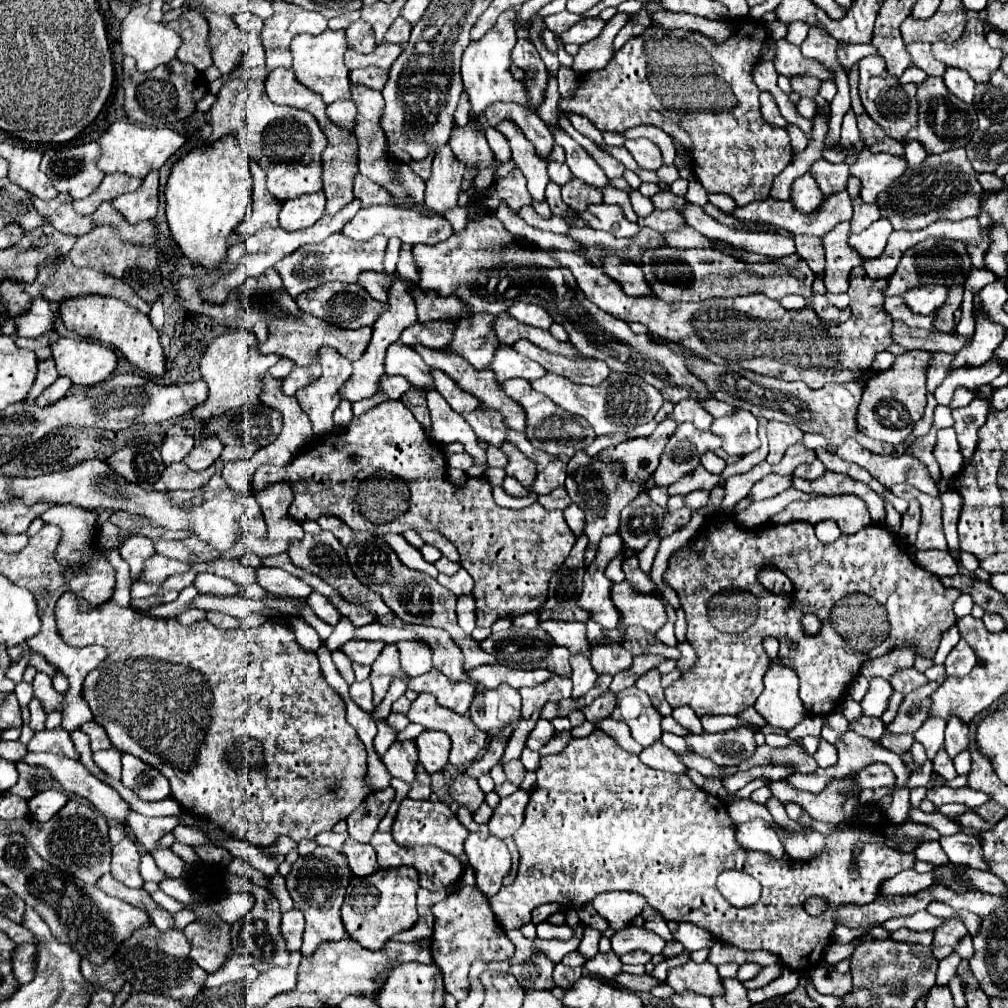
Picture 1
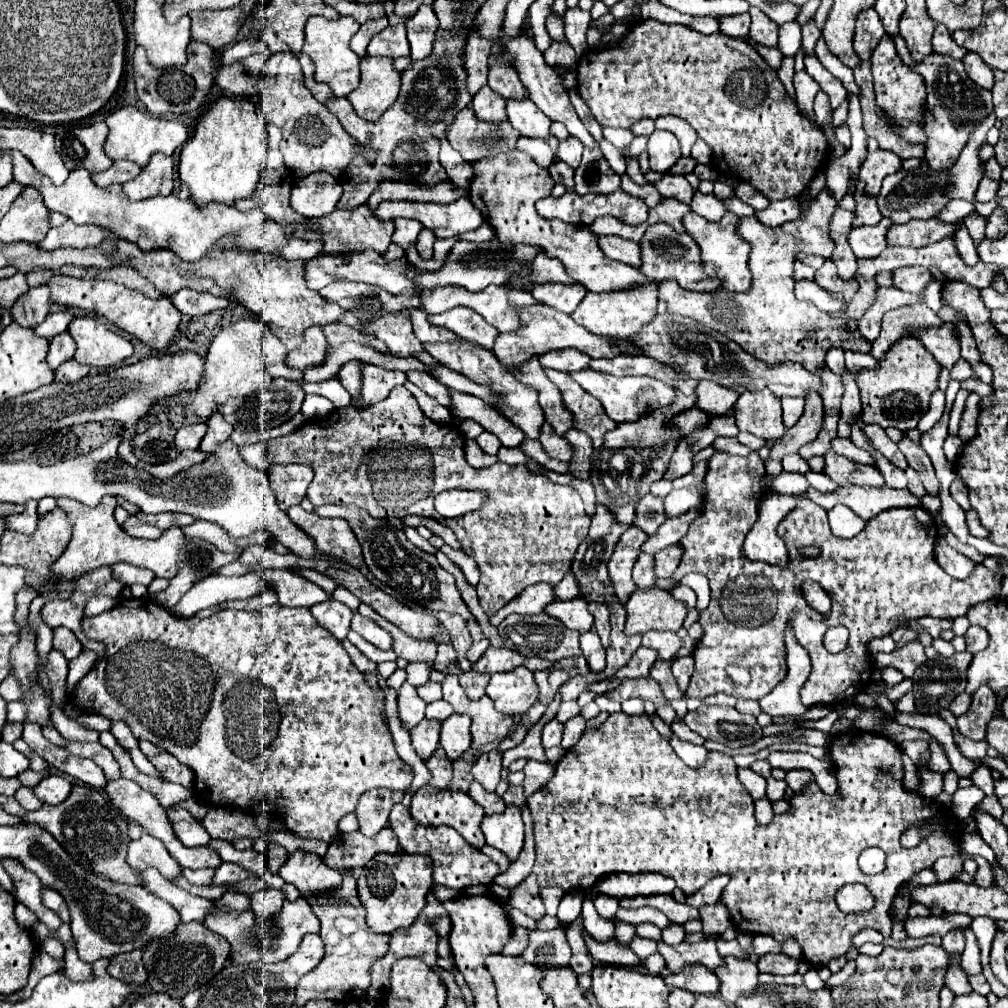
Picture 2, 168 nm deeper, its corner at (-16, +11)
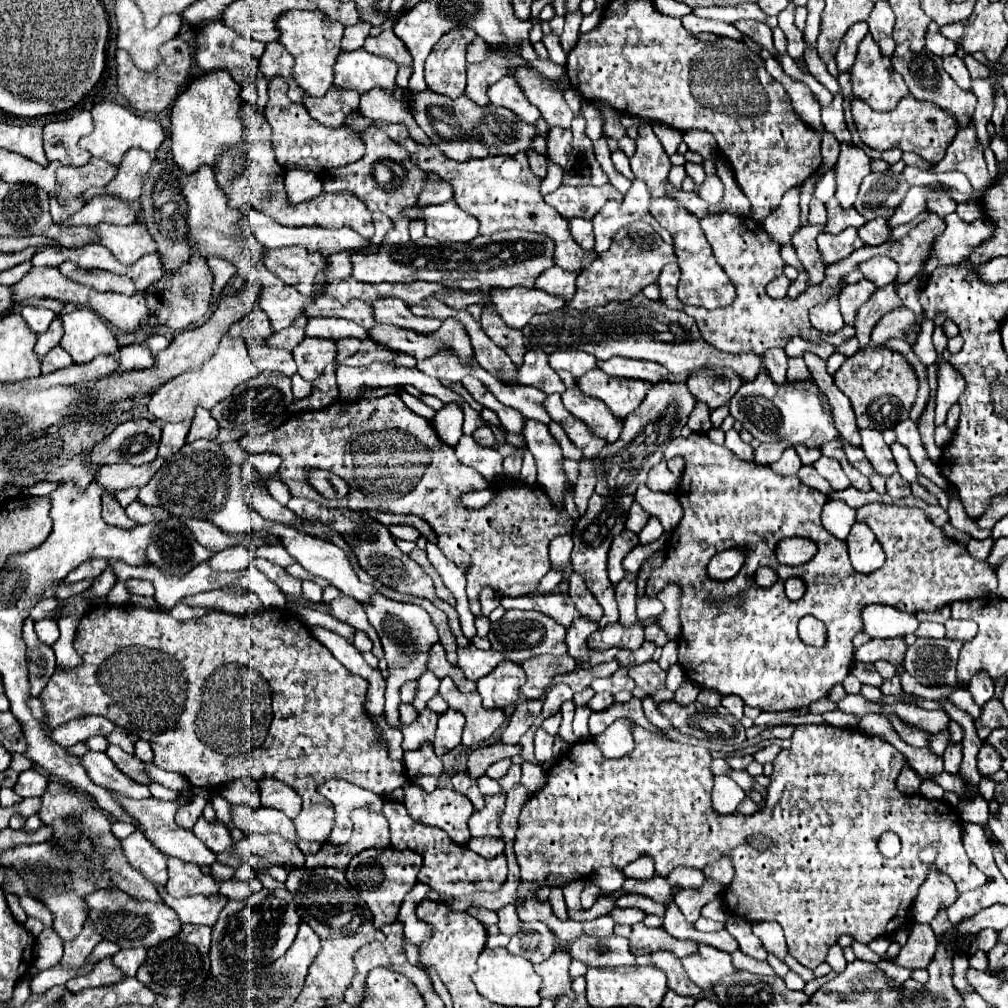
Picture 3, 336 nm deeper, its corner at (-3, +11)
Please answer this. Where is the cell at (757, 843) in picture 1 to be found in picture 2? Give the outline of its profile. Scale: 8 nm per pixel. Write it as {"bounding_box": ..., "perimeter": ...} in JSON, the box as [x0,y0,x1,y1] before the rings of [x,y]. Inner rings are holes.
{"bounding_box":[754,798,774,824],"perimeter":[[[768,798],[756,800],[754,808],[756,808],[756,820],[758,820],[758,824],[770,824],[772,822],[774,812],[772,812],[772,802]]]}

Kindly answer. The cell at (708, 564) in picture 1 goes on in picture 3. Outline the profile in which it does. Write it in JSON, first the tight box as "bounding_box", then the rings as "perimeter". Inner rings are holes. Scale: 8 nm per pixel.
{"bounding_box":[647,432,997,712],"perimeter":[[[693,432],[689,438],[675,438],[665,450],[665,458],[683,456],[685,472],[677,486],[677,498],[685,510],[681,524],[673,530],[667,544],[667,558],[661,568],[657,568],[647,580],[647,592],[655,594],[667,582],[677,582],[683,588],[681,598],[681,638],[679,638],[679,664],[685,668],[689,680],[693,680],[701,688],[717,690],[719,694],[735,694],[741,696],[747,706],[761,706],[765,712],[781,712],[781,710],[799,710],[809,708],[819,698],[825,698],[835,684],[841,684],[853,666],[853,638],[863,632],[861,612],[869,604],[885,604],[897,610],[915,614],[915,612],[937,612],[943,606],[953,604],[955,600],[973,600],[979,596],[995,594],[997,576],[995,570],[981,560],[973,560],[965,546],[957,542],[949,542],[941,528],[935,528],[927,516],[919,508],[901,508],[887,504],[873,504],[857,510],[863,514],[863,522],[877,534],[883,544],[883,552],[887,556],[885,564],[873,574],[855,572],[849,562],[847,544],[835,540],[823,526],[819,524],[819,512],[827,500],[825,494],[805,486],[797,476],[779,476],[769,470],[769,466],[759,466],[755,462],[745,462],[735,456],[727,446],[713,444],[707,434]],[[801,536],[809,538],[817,544],[817,554],[803,566],[781,566],[775,558],[775,546],[783,538]],[[731,546],[745,546],[749,550],[747,570],[755,570],[761,566],[769,566],[777,572],[777,582],[767,588],[771,596],[759,596],[761,590],[753,574],[737,574],[727,582],[719,582],[709,578],[707,564],[717,554]],[[759,546],[759,552],[755,550]],[[759,554],[759,556],[757,556]],[[789,576],[797,576],[805,580],[807,592],[801,600],[791,602],[783,592],[783,582]],[[735,596],[743,596],[743,602],[737,602]],[[803,616],[815,616],[827,624],[827,646],[813,648],[805,646],[797,636],[797,624]]]}

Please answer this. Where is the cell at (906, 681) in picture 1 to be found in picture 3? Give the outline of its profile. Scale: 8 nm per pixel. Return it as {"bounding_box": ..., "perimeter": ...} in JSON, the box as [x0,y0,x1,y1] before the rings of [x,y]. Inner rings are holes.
{"bounding_box":[855,638,907,668],"perimeter":[[[891,638],[891,640],[871,640],[863,644],[861,648],[855,650],[855,658],[861,662],[877,662],[877,660],[887,660],[895,668],[903,664],[903,656],[907,652],[907,644],[903,638]]]}

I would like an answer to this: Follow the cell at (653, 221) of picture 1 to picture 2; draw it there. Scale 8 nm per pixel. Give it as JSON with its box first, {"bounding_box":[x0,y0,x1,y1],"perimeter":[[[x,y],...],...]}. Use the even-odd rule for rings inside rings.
{"bounding_box":[622,174,660,206],"perimeter":[[[626,174],[622,176],[622,186],[624,192],[628,192],[630,196],[636,196],[640,200],[644,200],[648,206],[656,206],[660,202],[660,192],[654,188],[654,184],[634,184]]]}

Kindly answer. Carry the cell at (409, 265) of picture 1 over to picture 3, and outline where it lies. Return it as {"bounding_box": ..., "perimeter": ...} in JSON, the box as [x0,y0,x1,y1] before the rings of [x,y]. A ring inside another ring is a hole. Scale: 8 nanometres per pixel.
{"bounding_box":[371,212,393,246],"perimeter":[[[375,212],[373,214],[373,224],[375,224],[375,234],[373,234],[371,242],[379,246],[383,242],[383,238],[385,238],[385,234],[393,228],[393,220],[389,216],[381,214],[381,212]]]}

